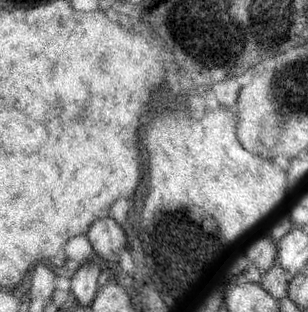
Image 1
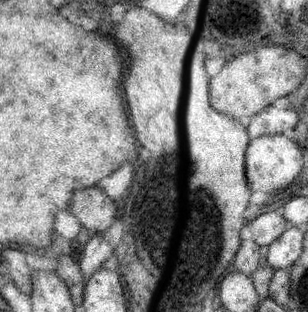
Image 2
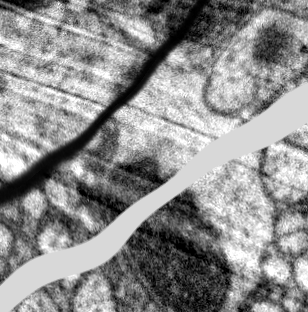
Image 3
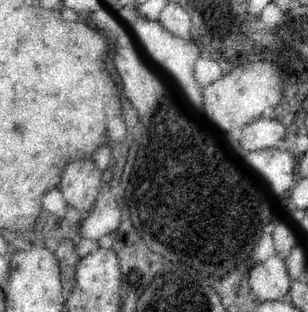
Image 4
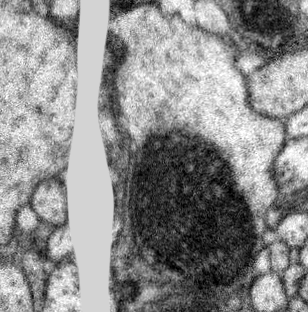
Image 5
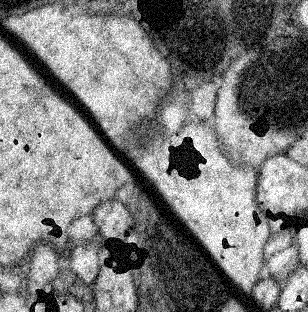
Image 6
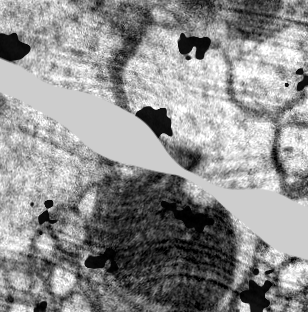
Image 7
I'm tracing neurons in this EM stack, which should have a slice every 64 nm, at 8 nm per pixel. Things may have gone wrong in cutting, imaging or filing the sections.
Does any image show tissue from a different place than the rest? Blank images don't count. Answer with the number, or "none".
none

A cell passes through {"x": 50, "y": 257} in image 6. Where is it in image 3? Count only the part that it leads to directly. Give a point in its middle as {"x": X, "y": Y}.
{"x": 0, "y": 238}

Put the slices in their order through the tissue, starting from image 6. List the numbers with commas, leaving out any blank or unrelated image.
6, 1, 3, 7, 2, 5, 4

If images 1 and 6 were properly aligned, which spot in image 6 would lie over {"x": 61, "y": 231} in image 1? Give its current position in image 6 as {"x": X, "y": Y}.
{"x": 57, "y": 210}

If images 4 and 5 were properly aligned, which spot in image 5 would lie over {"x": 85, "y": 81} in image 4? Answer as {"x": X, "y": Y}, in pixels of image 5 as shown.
{"x": 61, "y": 92}

